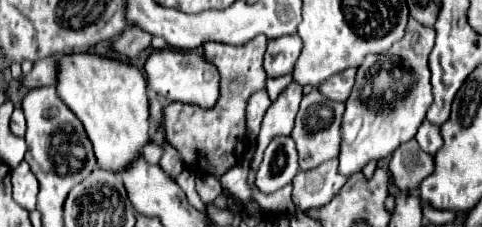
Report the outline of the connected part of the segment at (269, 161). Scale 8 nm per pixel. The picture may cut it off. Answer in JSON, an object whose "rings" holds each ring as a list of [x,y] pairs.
{"rings":[[[277,136],[273,138],[273,142],[269,142],[265,150],[263,162],[257,170],[255,186],[261,192],[269,194],[287,186],[297,172],[299,172],[299,162],[297,162],[297,150],[293,138]]]}

